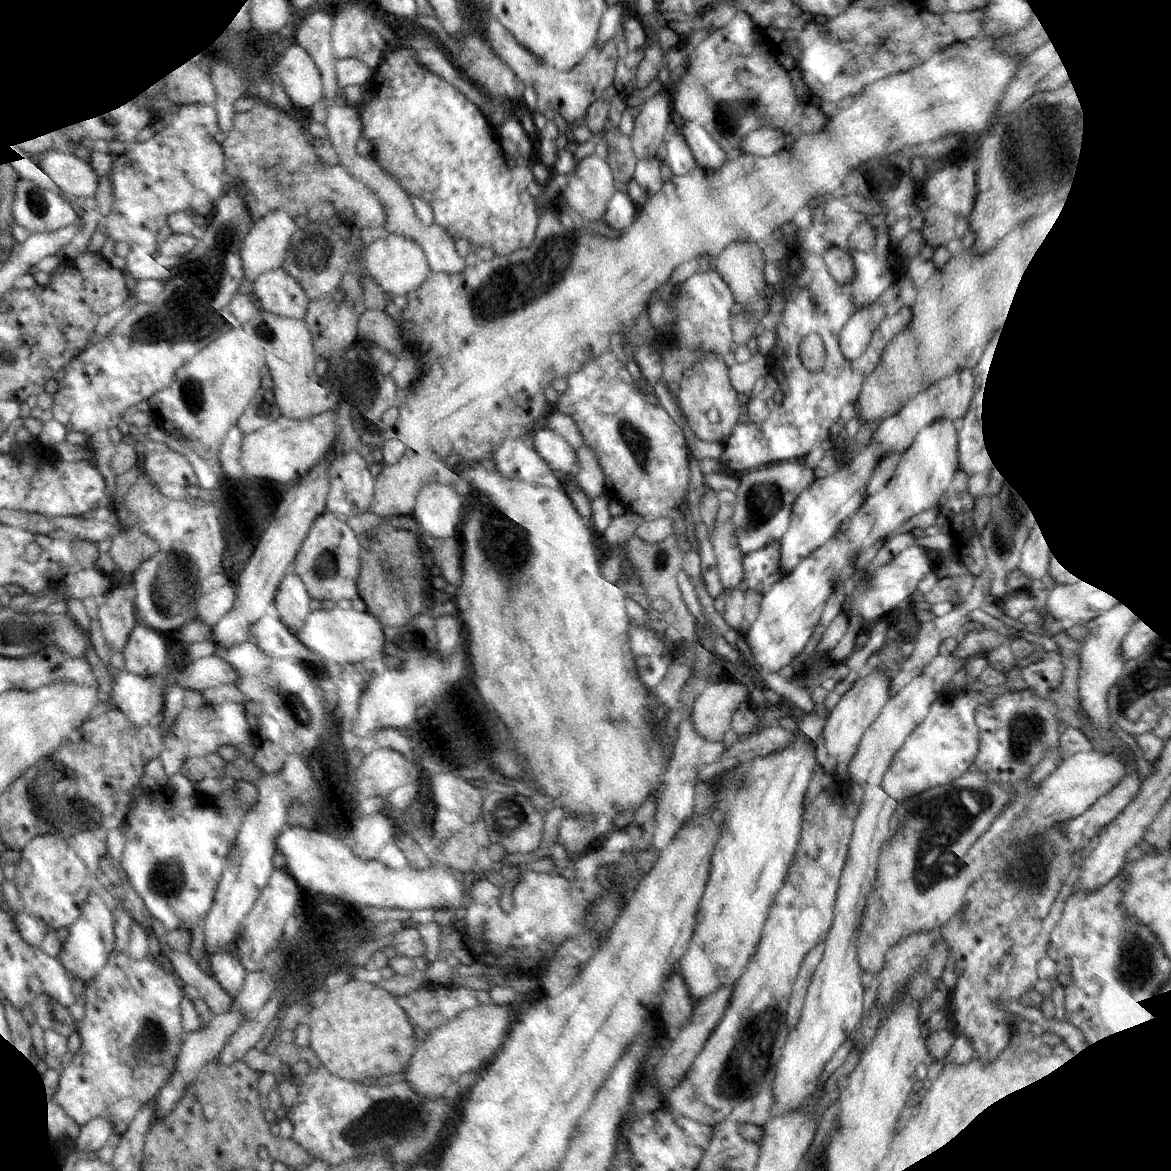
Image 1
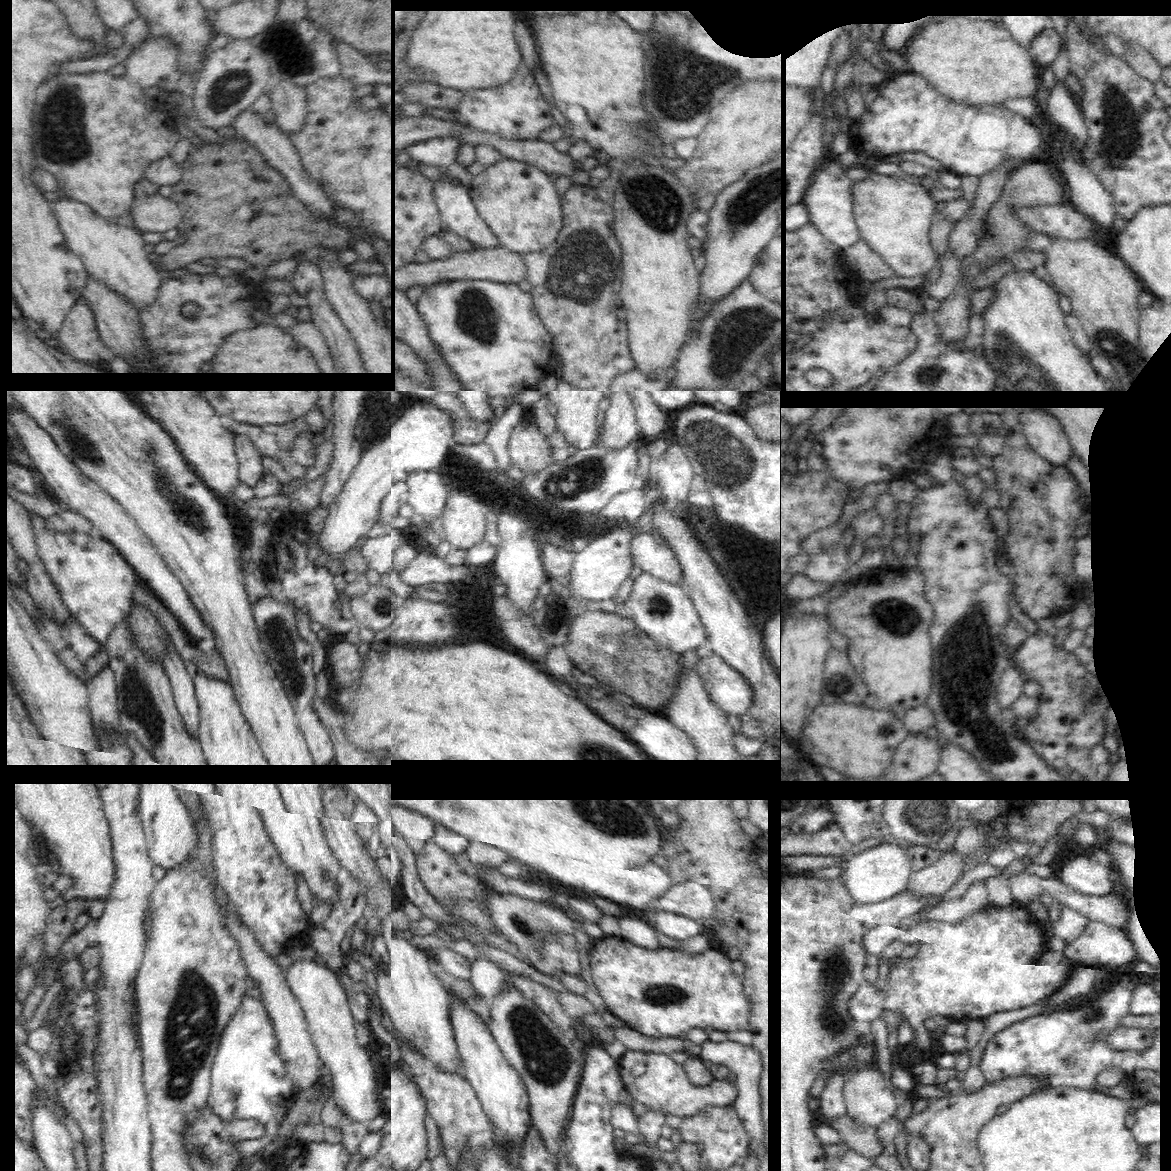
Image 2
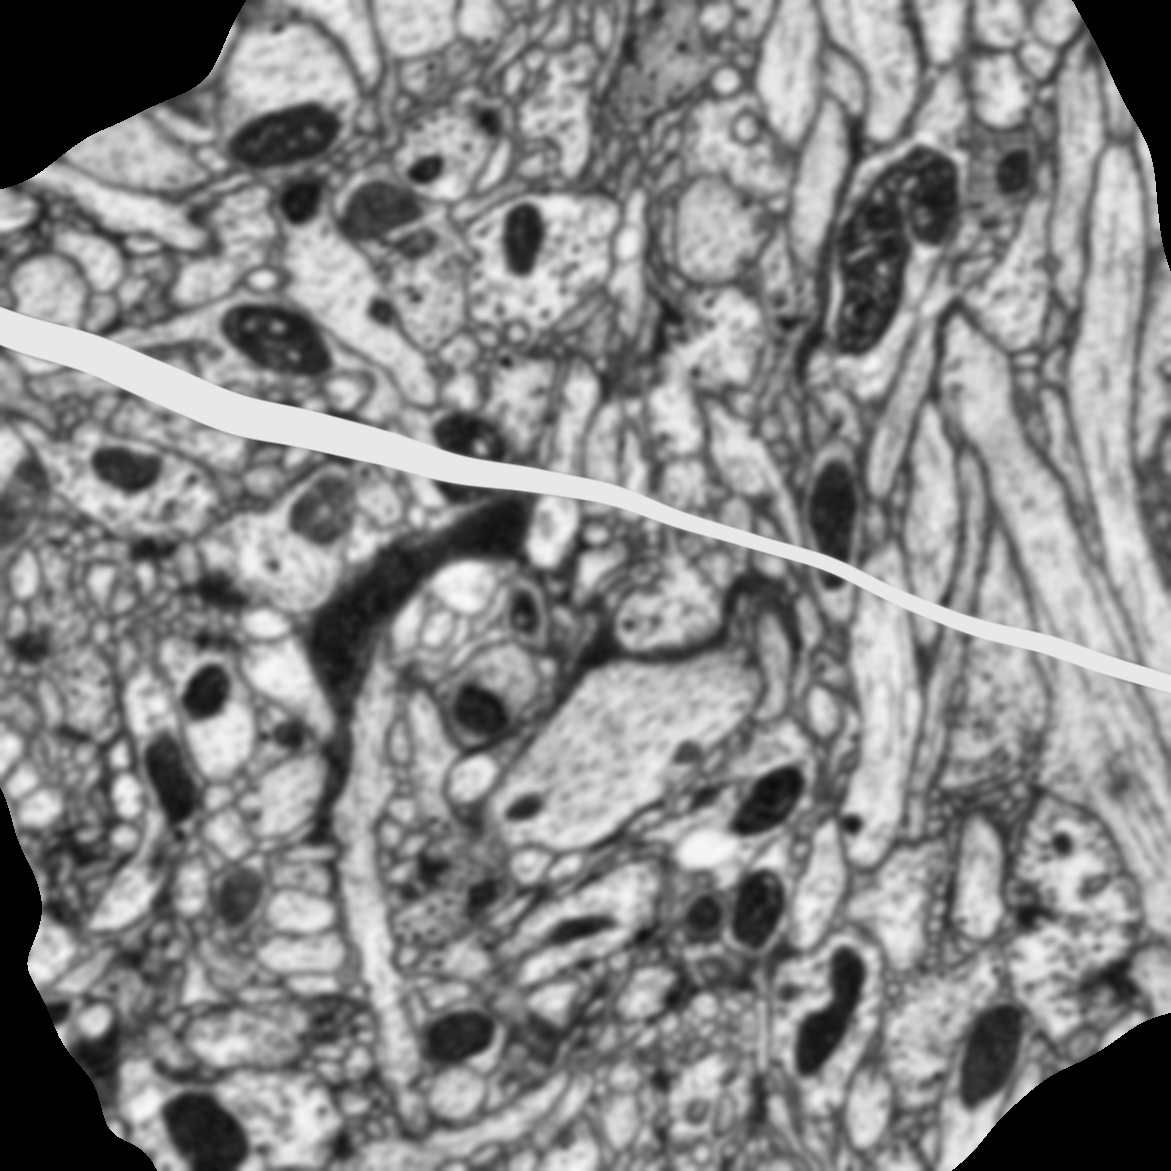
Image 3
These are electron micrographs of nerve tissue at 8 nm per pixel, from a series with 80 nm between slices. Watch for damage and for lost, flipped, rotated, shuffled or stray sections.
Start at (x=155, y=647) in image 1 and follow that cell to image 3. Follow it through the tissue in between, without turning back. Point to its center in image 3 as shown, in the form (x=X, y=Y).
(x=344, y=393)

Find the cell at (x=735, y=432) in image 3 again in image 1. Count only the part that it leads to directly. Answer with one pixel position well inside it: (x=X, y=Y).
(x=322, y=864)

